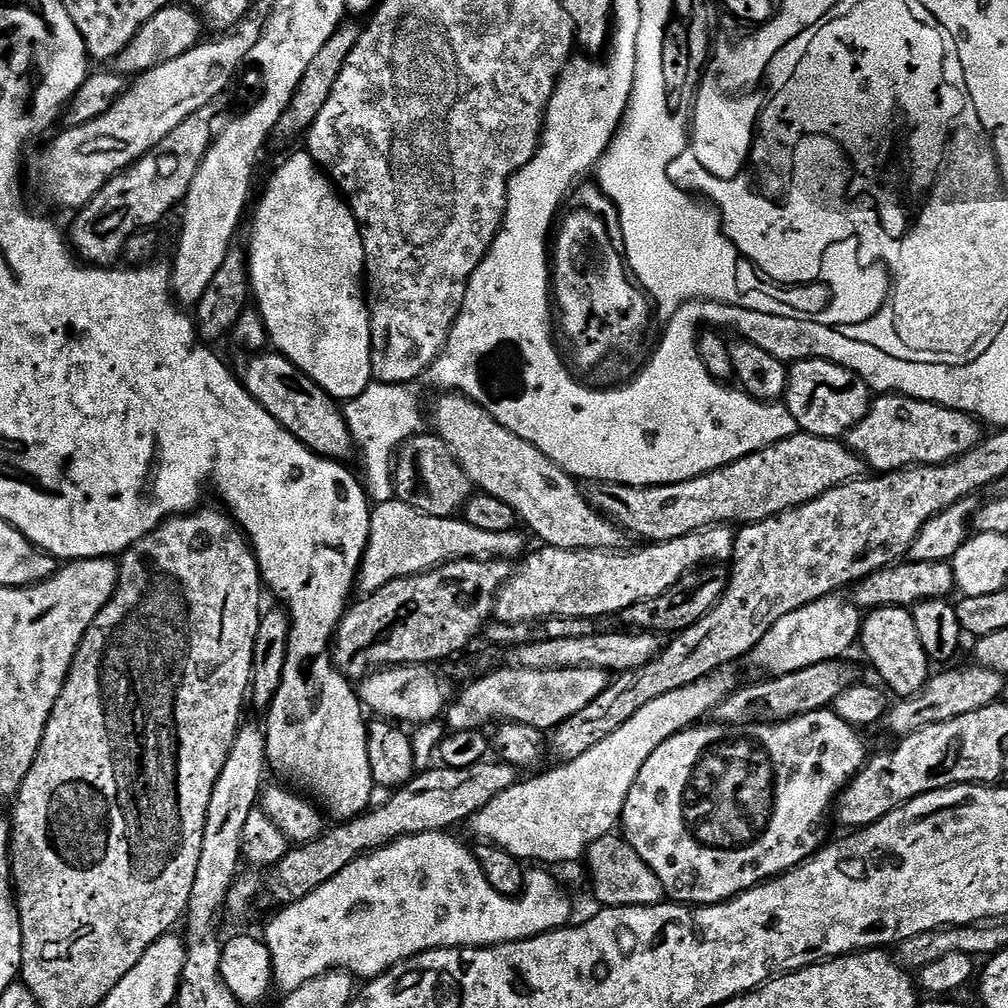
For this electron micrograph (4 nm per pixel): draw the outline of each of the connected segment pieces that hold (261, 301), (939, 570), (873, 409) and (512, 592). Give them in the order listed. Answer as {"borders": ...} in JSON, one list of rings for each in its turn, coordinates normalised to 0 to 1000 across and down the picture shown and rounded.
{"borders":[[[[304,149],[294,151],[270,176],[254,202],[254,211],[250,214],[250,235],[244,241],[246,252],[246,277],[248,279],[248,290],[252,295],[253,305],[257,306],[266,328],[266,336],[269,344],[278,352],[284,354],[293,365],[298,365],[308,374],[313,382],[326,393],[337,399],[344,399],[355,395],[365,382],[370,380],[369,376],[369,320],[365,314],[365,299],[359,279],[362,277],[361,269],[361,241],[357,235],[357,224],[353,221],[353,213],[339,197],[338,191],[334,189],[328,179],[319,170],[316,163],[310,158]]],[[[901,554],[896,558],[883,560],[880,563],[872,563],[870,567],[864,567],[857,574],[848,576],[845,585],[843,594],[854,605],[883,602],[904,604],[906,599],[916,595],[936,595],[943,592],[943,587],[947,588],[949,582],[946,565],[941,557]]],[[[873,391],[862,400],[861,408],[839,431],[839,439],[866,469],[892,468],[894,464],[907,464],[911,460],[940,460],[949,452],[961,448],[974,436],[973,418],[927,399],[908,397],[902,393]]],[[[710,520],[706,524],[696,524],[688,530],[681,530],[677,534],[662,536],[656,540],[640,539],[639,544],[631,544],[628,548],[620,546],[554,546],[543,542],[533,543],[533,548],[525,547],[519,553],[516,564],[505,570],[503,577],[496,583],[492,591],[491,614],[498,619],[510,617],[526,617],[527,615],[543,615],[546,611],[595,611],[610,612],[620,607],[625,601],[637,597],[641,593],[653,593],[666,587],[676,578],[675,575],[689,560],[698,560],[701,556],[725,557],[730,534],[725,523]]]]}

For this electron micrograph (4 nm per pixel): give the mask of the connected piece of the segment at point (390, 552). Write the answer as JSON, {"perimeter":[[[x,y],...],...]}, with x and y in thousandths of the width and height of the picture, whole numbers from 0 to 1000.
{"perimeter":[[[398,496],[379,498],[368,505],[367,534],[357,559],[355,583],[358,588],[373,587],[392,575],[436,563],[445,556],[484,554],[489,550],[521,547],[519,527],[486,530],[466,522],[458,514],[428,512],[403,502]]]}

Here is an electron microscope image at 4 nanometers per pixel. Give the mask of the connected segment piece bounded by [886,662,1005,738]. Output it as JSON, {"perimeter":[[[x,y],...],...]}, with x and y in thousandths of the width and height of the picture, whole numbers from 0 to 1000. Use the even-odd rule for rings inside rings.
{"perimeter":[[[967,657],[961,659],[961,663],[944,663],[948,661],[940,661],[933,665],[930,671],[929,668],[922,670],[921,675],[917,678],[916,685],[908,687],[905,690],[890,693],[882,701],[879,707],[879,719],[881,718],[882,724],[889,729],[889,732],[902,730],[919,720],[927,720],[931,716],[942,716],[942,712],[950,712],[954,708],[962,708],[966,704],[974,704],[978,700],[989,697],[995,691],[992,689],[996,687],[997,672],[993,668],[986,666],[985,663],[974,663]]]}

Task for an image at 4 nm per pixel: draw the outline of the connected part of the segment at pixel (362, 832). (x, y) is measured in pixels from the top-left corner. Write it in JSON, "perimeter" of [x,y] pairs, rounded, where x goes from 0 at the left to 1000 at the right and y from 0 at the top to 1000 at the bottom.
{"perimeter":[[[477,756],[461,762],[426,760],[414,765],[403,781],[394,782],[386,789],[389,791],[382,798],[374,797],[358,810],[329,819],[333,821],[326,820],[318,825],[314,833],[291,840],[283,852],[269,862],[270,870],[266,875],[271,889],[279,893],[279,898],[285,899],[291,893],[304,891],[304,887],[327,875],[331,867],[343,863],[347,855],[372,845],[374,841],[382,841],[401,829],[448,823],[451,817],[465,814],[469,808],[482,800],[482,796],[488,796],[494,788],[498,788],[498,784],[506,784],[506,780],[514,777],[513,763],[507,758],[484,757]]]}

